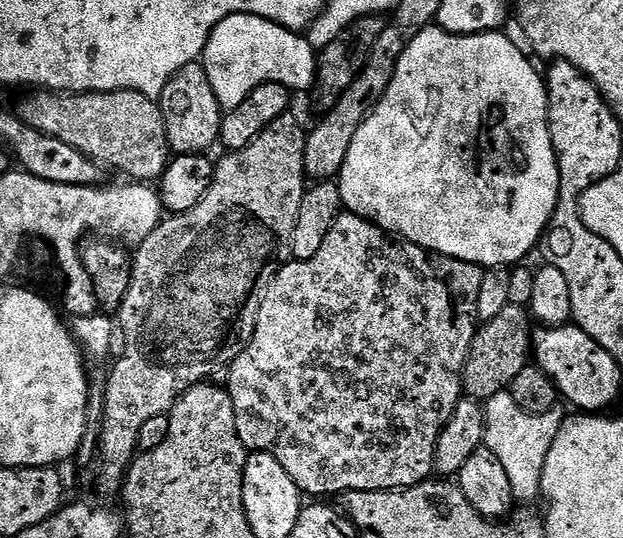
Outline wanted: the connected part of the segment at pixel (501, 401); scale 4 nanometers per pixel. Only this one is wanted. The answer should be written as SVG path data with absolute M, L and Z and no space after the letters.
M498 392L484 403L486 430L484 447L493 451L509 475L510 490L514 501L531 502L542 493L547 458L559 436L565 420L564 405L555 405L545 414L531 415L513 401L511 392Z

